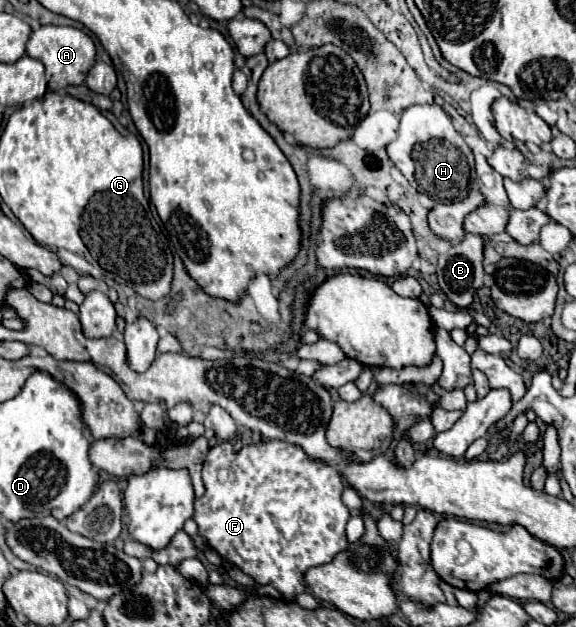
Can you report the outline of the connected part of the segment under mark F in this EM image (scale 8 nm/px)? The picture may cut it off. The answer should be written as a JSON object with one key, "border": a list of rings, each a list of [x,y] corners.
{"border":[[[261,440],[247,444],[235,452],[233,444],[215,444],[203,462],[205,494],[195,500],[193,520],[197,522],[199,536],[229,564],[241,568],[257,584],[269,584],[279,590],[287,600],[305,592],[303,574],[313,566],[333,560],[333,556],[349,546],[345,524],[349,510],[341,502],[343,482],[337,470],[309,460],[301,448],[285,440]]]}

